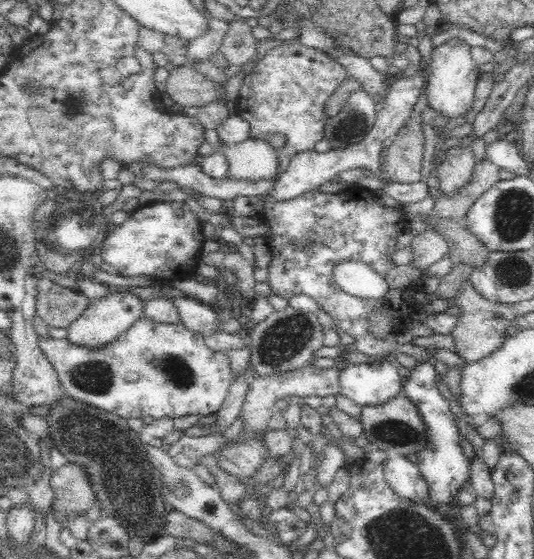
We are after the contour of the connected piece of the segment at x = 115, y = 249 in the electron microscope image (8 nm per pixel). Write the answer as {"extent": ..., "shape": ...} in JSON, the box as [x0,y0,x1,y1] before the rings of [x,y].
{"extent":[97,202,207,286],"shape":[[[149,202],[140,205],[129,215],[128,220],[111,228],[102,248],[97,251],[104,263],[110,264],[122,277],[146,277],[160,286],[171,284],[176,279],[196,275],[198,260],[202,256],[202,247],[207,239],[203,234],[203,223],[184,202]]]}

